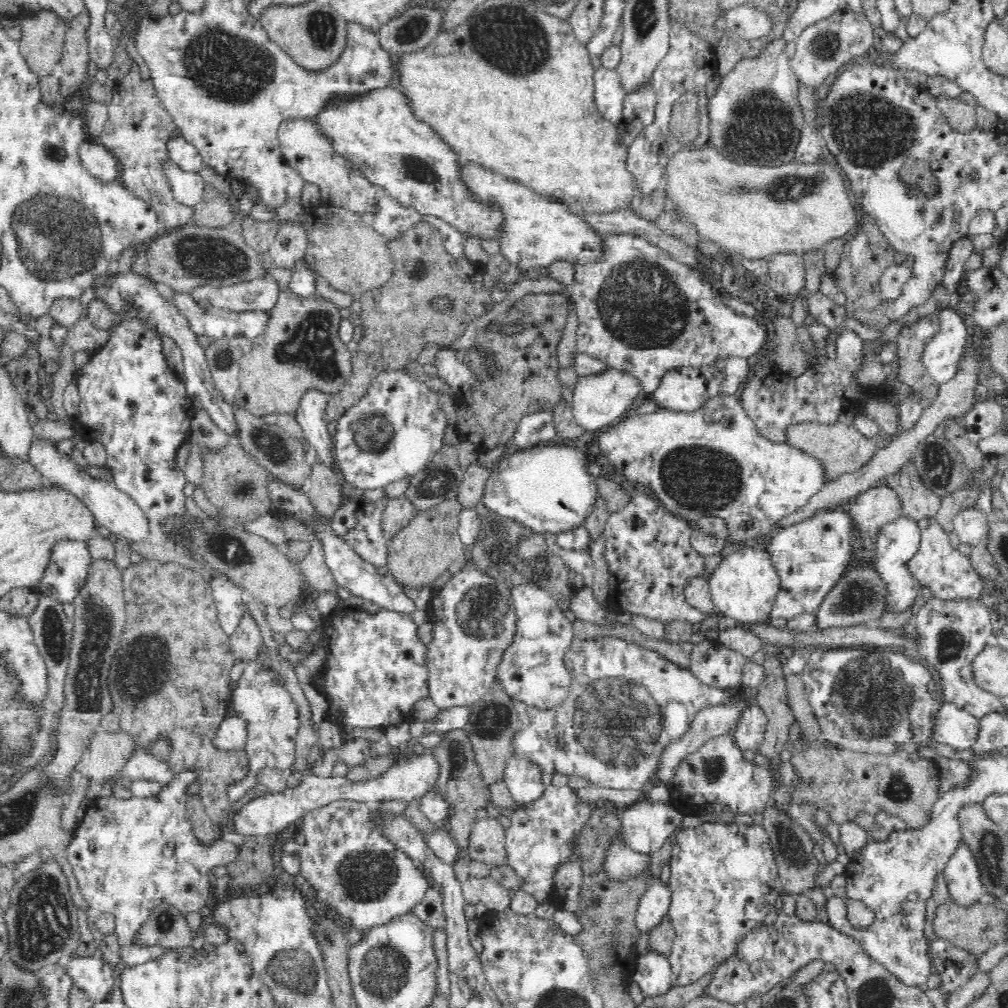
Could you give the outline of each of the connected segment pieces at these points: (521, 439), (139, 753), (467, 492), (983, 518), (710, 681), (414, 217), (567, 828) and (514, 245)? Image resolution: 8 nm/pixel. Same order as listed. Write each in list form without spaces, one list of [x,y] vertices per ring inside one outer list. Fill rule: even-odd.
[[[543,410],[524,415],[516,427],[513,440],[520,449],[529,449],[540,444],[548,444],[556,435],[553,411]]]
[[[136,747],[132,756],[124,764],[121,772],[108,778],[102,784],[113,785],[118,780],[118,776],[127,776],[131,781],[146,779],[160,782],[163,786],[170,784],[174,780],[174,773],[170,770],[168,764],[150,754],[147,749]]]
[[[478,461],[467,468],[456,496],[463,509],[474,509],[474,506],[482,501],[482,495],[489,477],[489,470],[489,468],[479,464]]]
[[[973,507],[966,508],[966,510],[958,512],[953,518],[953,531],[958,534],[962,543],[977,545],[980,541],[987,540],[990,520],[990,514]]]
[[[709,639],[694,645],[692,651],[688,670],[700,682],[720,690],[741,688],[744,657]]]
[[[380,192],[379,214],[371,220],[375,230],[387,240],[401,236],[415,223],[426,221],[424,215],[403,206],[390,193]]]
[[[549,785],[540,801],[520,806],[512,814],[510,826],[505,831],[508,866],[522,878],[520,888],[536,897],[539,903],[549,901],[553,870],[571,853],[567,844],[582,831],[592,809],[576,799],[569,786]]]
[[[464,161],[463,180],[483,202],[498,204],[507,217],[500,257],[518,267],[550,268],[554,262],[568,264],[596,264],[605,256],[611,236],[599,232],[584,220],[583,216],[573,214],[561,203],[551,201],[544,195],[522,184],[506,180],[499,173],[484,169],[470,161]],[[528,264],[528,266],[526,266]]]

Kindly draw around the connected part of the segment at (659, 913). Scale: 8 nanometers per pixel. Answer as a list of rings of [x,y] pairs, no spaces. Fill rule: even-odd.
[[[654,880],[641,896],[639,907],[631,917],[633,926],[638,928],[640,934],[646,934],[656,928],[662,918],[667,916],[670,904],[671,892],[668,884],[660,880]]]

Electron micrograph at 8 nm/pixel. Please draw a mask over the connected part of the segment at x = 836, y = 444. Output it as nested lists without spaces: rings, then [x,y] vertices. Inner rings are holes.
[[[806,422],[788,428],[788,443],[798,449],[802,449],[822,462],[824,469],[826,469],[827,483],[830,483],[840,475],[856,472],[858,468],[866,467],[877,454],[876,450],[885,441],[886,439],[883,437],[866,437],[854,424]]]

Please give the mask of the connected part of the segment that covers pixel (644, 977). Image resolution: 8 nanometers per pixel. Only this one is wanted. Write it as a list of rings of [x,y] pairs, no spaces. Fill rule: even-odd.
[[[648,952],[638,957],[632,980],[638,984],[644,998],[664,996],[671,985],[671,968],[667,957]]]

